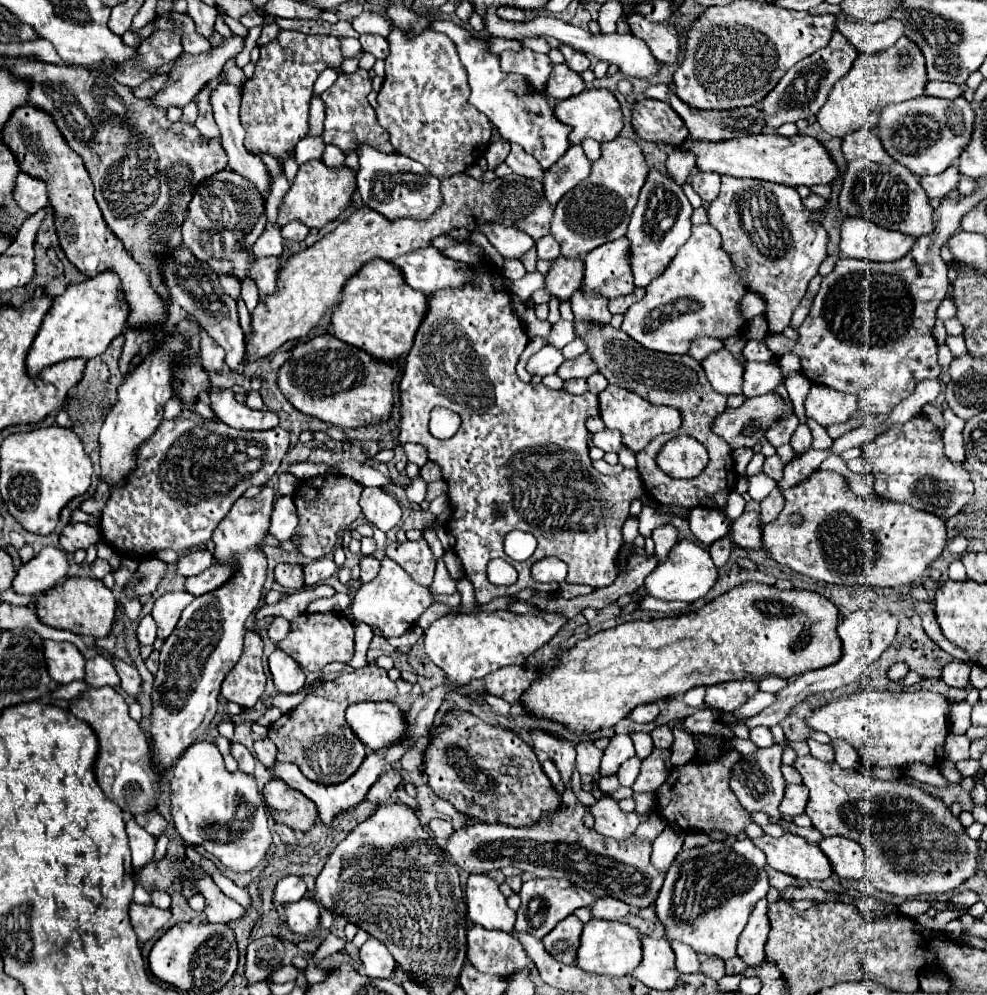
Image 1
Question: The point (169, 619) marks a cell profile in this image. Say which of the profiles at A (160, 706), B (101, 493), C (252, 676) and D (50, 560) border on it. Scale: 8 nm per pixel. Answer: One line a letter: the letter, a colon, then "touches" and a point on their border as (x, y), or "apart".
A: touches (178, 618)
B: apart
C: apart
D: apart

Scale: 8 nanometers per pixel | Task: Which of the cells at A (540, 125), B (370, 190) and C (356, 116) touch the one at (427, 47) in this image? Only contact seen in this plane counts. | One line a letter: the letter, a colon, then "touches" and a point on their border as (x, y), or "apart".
A: touches (467, 76)
B: touches (420, 163)
C: touches (385, 130)

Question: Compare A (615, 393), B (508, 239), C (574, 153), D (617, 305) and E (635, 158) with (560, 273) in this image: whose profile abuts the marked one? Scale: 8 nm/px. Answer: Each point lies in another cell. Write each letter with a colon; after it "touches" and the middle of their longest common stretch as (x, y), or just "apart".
A: apart
B: apart
C: apart
D: apart
E: touches (571, 257)

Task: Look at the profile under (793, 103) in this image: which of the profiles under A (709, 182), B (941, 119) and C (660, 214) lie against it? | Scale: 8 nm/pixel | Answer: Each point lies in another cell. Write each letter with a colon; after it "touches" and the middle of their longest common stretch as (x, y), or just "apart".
A: apart
B: apart
C: apart

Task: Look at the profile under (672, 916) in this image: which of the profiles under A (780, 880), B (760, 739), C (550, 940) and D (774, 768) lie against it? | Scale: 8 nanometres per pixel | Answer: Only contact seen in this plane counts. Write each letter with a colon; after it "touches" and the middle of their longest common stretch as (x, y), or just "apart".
A: touches (767, 875)
B: apart
C: apart
D: apart

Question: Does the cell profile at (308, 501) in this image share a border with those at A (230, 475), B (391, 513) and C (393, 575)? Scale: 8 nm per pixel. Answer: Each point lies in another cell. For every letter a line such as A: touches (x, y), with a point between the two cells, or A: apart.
A: apart
B: touches (359, 499)
C: apart

